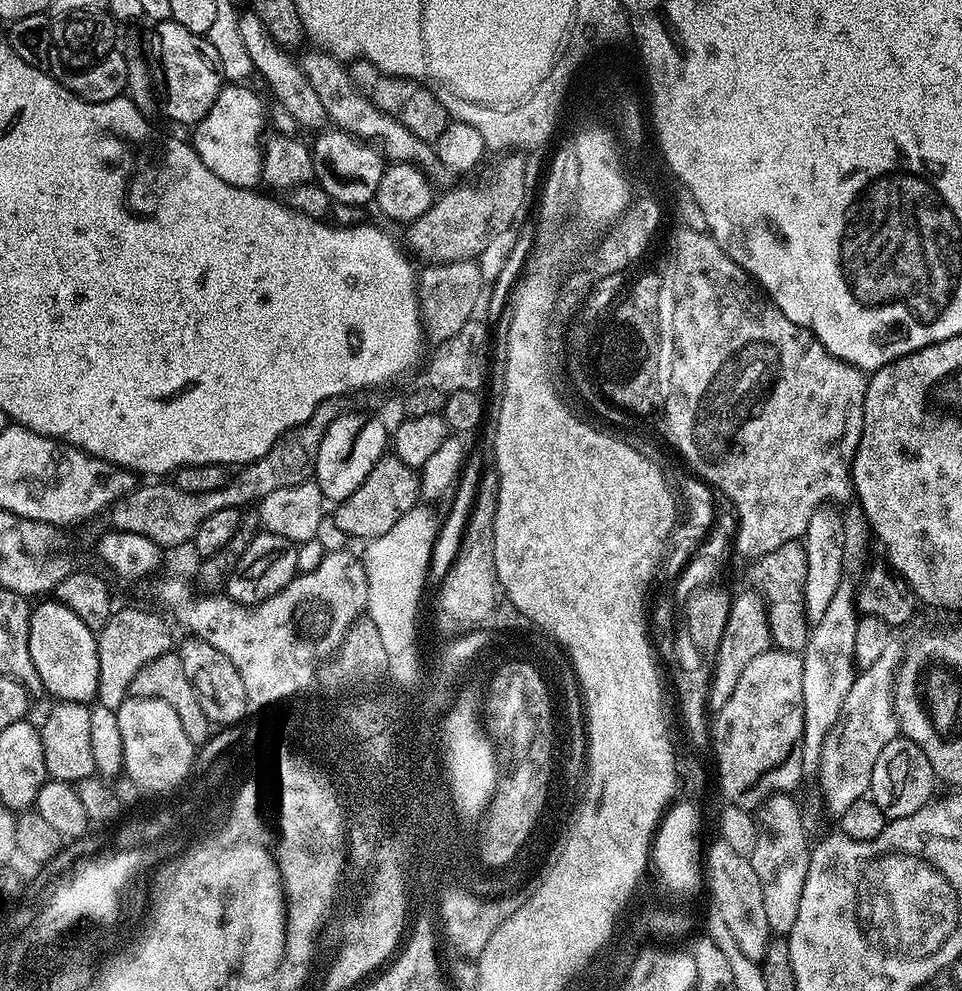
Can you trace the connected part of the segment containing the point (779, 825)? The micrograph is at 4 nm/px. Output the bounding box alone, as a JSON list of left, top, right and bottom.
[750,794,810,938]

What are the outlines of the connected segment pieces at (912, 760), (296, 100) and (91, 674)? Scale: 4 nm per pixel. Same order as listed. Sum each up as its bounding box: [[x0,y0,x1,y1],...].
[[870,738,938,820],[239,10,329,129],[28,598,99,701]]

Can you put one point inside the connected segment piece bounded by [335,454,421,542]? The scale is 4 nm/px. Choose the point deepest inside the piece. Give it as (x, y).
(392, 488)

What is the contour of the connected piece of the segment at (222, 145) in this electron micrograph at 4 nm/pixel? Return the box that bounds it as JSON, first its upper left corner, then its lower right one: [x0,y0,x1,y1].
[190,84,264,189]

